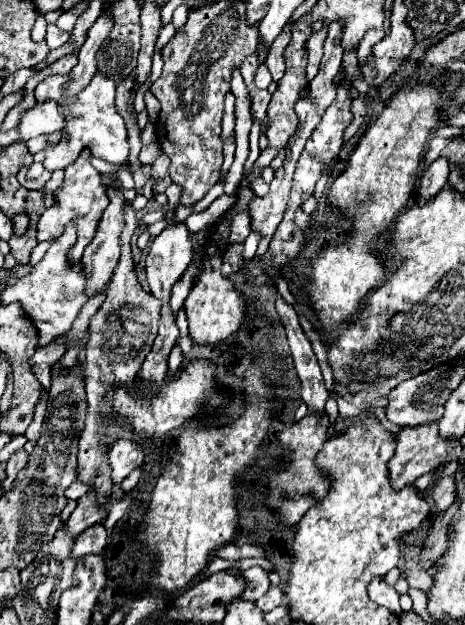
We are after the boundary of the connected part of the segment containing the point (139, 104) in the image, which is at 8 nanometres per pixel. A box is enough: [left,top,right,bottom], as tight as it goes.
[133,79,151,113]

